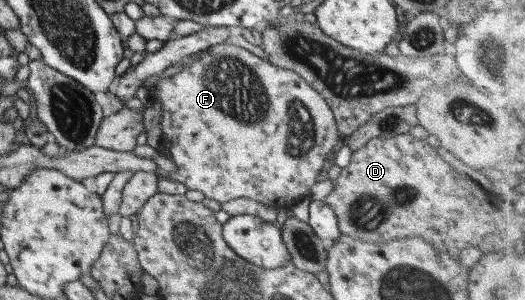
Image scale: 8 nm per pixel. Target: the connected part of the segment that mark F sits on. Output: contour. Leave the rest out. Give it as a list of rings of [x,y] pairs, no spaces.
[[[224,42],[202,50],[197,60],[193,59],[193,55],[188,55],[186,58],[182,58],[182,62],[189,63],[189,65],[169,77],[161,77],[156,84],[148,88],[152,102],[156,100],[161,102],[160,125],[162,136],[158,151],[164,154],[177,167],[175,172],[171,174],[166,174],[157,169],[154,174],[156,178],[169,178],[173,182],[179,182],[179,184],[185,186],[187,191],[199,191],[205,198],[218,203],[225,203],[237,198],[247,198],[261,203],[265,207],[271,207],[273,204],[283,206],[287,202],[289,206],[294,208],[297,201],[307,198],[309,188],[318,182],[316,178],[323,166],[323,161],[326,157],[331,156],[333,147],[337,146],[337,141],[342,138],[336,129],[334,116],[326,100],[296,72],[275,66],[245,49]]]

